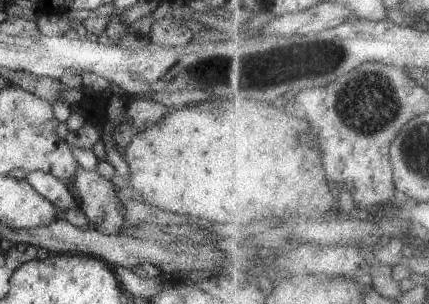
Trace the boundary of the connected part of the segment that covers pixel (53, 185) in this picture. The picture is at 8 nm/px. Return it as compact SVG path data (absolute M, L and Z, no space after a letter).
M32 171L26 179L38 194L48 199L57 209L68 211L76 208L74 196L70 193L65 181L44 171Z

